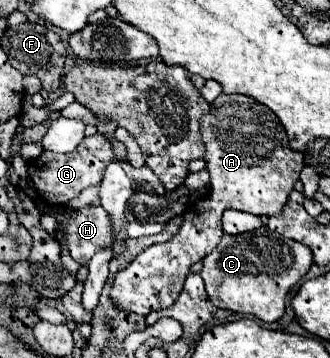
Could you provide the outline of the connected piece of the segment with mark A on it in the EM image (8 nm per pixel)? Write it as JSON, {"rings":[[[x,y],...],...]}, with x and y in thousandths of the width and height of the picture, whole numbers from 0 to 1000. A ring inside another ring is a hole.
{"rings":[[[667,263],[636,291],[636,313],[606,335],[606,374],[612,374],[612,391],[624,408],[618,447],[624,447],[624,475],[636,480],[636,542],[630,542],[630,553],[612,547],[594,564],[570,570],[570,581],[552,598],[552,631],[545,631],[539,654],[527,654],[503,682],[442,693],[382,749],[370,749],[352,765],[352,777],[339,788],[333,832],[358,866],[394,866],[394,872],[442,883],[461,866],[491,866],[491,860],[521,855],[527,838],[539,832],[539,821],[552,816],[552,799],[576,760],[576,743],[588,732],[612,726],[630,704],[642,704],[648,687],[661,687],[667,659],[673,659],[667,609],[685,581],[739,587],[739,592],[758,592],[776,603],[794,603],[794,598],[830,603],[830,598],[855,592],[861,570],[873,564],[879,536],[891,531],[891,508],[903,503],[903,486],[921,464],[921,441],[915,441],[915,430],[879,419],[861,352],[842,341],[842,330],[818,307],[806,307],[806,296],[770,285],[764,274],[745,274],[745,268]]]}

